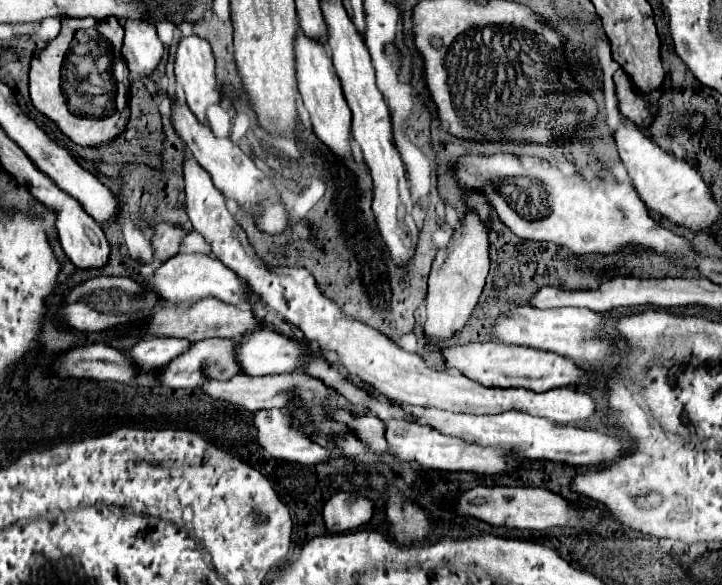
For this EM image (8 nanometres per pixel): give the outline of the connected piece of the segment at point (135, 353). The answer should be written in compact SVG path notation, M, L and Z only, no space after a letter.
M161 336L161 338L147 338L137 342L131 348L131 356L137 362L137 366L143 370L163 368L189 348L191 348L189 340L177 340L177 338L165 340L165 336Z

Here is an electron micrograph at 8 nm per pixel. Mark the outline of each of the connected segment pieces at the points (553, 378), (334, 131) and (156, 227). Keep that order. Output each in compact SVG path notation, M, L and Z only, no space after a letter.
M483 342L483 344L441 348L441 354L447 370L459 370L463 376L489 388L527 388L533 392L545 392L551 388L577 384L585 376L589 376L587 372L581 372L573 362L569 362L563 356L557 356L553 352L541 352L535 348L523 348L523 346Z
M301 28L297 30L295 36L295 76L297 76L297 88L301 92L303 104L311 116L313 132L317 138L327 144L337 156L349 156L351 146L349 146L349 130L351 130L351 110L345 102L343 90L339 76L331 64L331 56L327 48L321 42L313 42L313 38L303 36Z
M157 222L157 224L151 224L151 228L153 228L153 236L149 240L153 246L155 262L165 262L171 256L175 256L179 252L181 240L189 234L189 230L181 226L173 226L169 222Z

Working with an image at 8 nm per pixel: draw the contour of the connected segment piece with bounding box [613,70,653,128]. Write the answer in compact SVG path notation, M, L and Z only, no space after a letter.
M617 70L613 80L617 88L617 100L619 100L621 114L627 120L635 122L637 126L647 128L653 122L653 116L649 114L649 102L645 102L643 94L637 92L635 84L631 84L631 78L623 70Z

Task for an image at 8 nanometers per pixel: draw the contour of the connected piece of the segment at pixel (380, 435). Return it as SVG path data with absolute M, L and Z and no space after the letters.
M333 410L331 412L335 420L343 422L345 426L349 426L353 432L357 432L361 436L361 440L365 440L375 452L383 452L387 448L385 442L385 426L381 420L377 420L375 416L363 416L363 418L353 418L349 412L345 410Z

